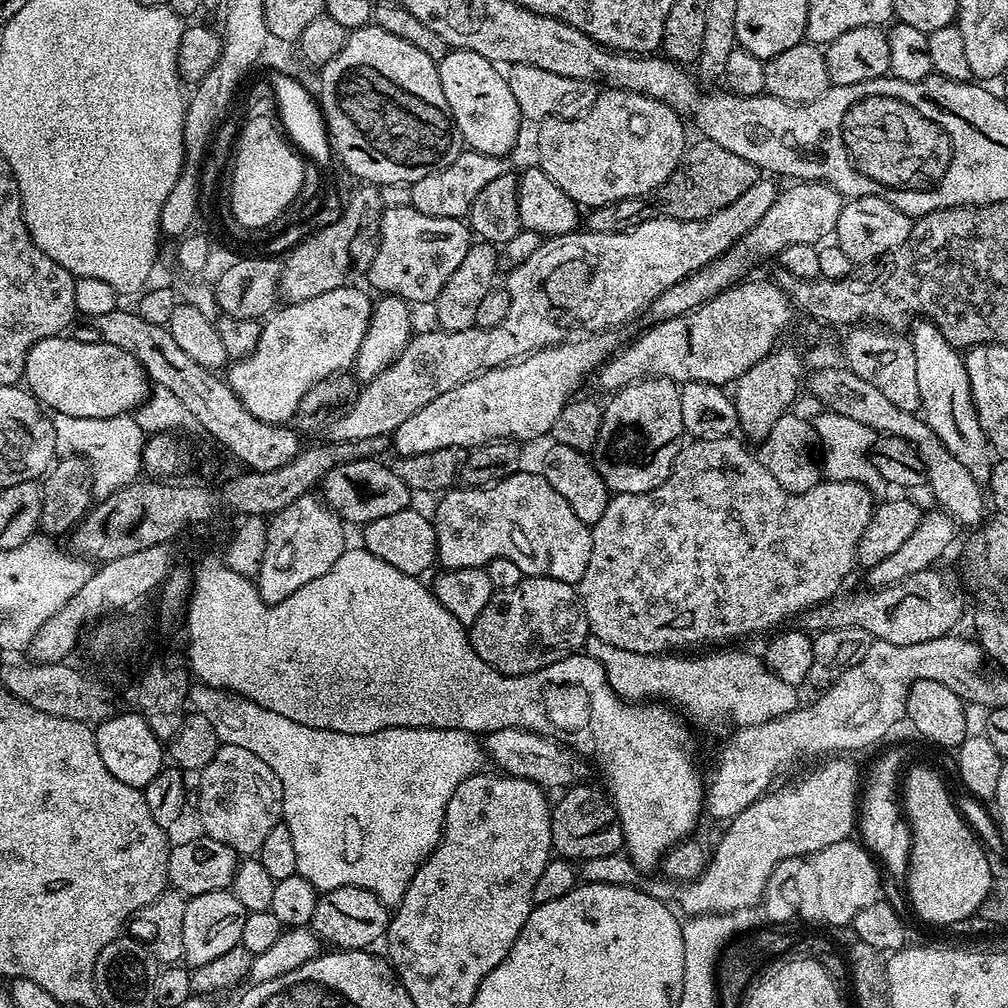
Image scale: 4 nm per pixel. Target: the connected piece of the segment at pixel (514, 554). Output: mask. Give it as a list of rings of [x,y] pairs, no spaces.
[[[516,470],[504,480],[498,480],[495,484],[489,484],[487,488],[456,486],[443,493],[439,497],[439,500],[440,505],[436,508],[434,523],[436,525],[436,554],[441,569],[483,568],[485,564],[489,564],[494,558],[510,558],[510,562],[514,562],[514,566],[522,569],[525,576],[558,578],[558,582],[566,582],[567,584],[576,586],[579,585],[582,574],[586,574],[586,565],[590,562],[590,550],[592,549],[591,527],[584,524],[582,518],[578,518],[578,514],[574,514],[574,510],[570,510],[569,504],[566,503],[566,498],[562,498],[562,494],[558,494],[558,490],[554,490],[554,486],[550,486],[550,482],[546,482],[546,478],[539,471],[520,472],[520,470]]]

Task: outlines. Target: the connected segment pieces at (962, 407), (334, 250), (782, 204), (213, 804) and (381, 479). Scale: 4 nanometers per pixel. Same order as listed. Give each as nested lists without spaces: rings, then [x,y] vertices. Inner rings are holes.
[[[923,318],[911,325],[910,339],[914,362],[918,366],[918,402],[922,406],[922,418],[946,450],[967,469],[971,478],[978,484],[986,484],[996,458],[977,417],[964,356],[952,348],[946,338],[942,338],[942,334],[929,320]]]
[[[379,187],[361,188],[364,188],[361,192],[347,197],[344,213],[340,215],[338,222],[330,222],[330,226],[319,228],[283,257],[280,265],[279,295],[287,303],[306,302],[306,298],[318,298],[318,294],[327,294],[330,290],[338,290],[349,283],[348,275],[352,272],[352,243],[359,238],[360,232],[364,236],[370,235],[371,232],[373,235],[373,225],[371,228],[364,223],[367,220],[379,221],[380,214],[385,209]]]
[[[792,182],[787,186],[789,188],[786,189],[785,192],[784,189],[777,191],[774,206],[770,206],[770,210],[766,210],[766,214],[762,218],[762,222],[758,222],[758,226],[754,226],[752,230],[744,235],[725,256],[720,256],[712,264],[698,269],[697,272],[691,272],[682,282],[670,286],[670,290],[666,290],[652,303],[650,309],[651,315],[656,315],[655,319],[661,321],[669,320],[672,316],[681,316],[687,312],[693,312],[698,306],[702,306],[706,301],[715,298],[719,292],[724,292],[727,288],[732,287],[733,284],[743,281],[746,276],[744,271],[746,271],[751,264],[756,264],[759,260],[766,259],[767,256],[772,256],[772,258],[779,257],[780,252],[786,246],[798,246],[799,244],[811,244],[816,246],[821,242],[827,241],[836,230],[838,214],[842,207],[842,197],[840,193],[835,192],[830,185],[823,182]]]
[[[220,744],[210,762],[198,772],[200,793],[196,796],[196,808],[200,811],[200,824],[203,835],[214,838],[244,858],[252,858],[259,853],[266,834],[281,823],[284,811],[282,786],[258,758],[242,746]]]
[[[380,458],[367,460],[350,460],[347,464],[334,466],[328,472],[328,498],[326,504],[345,525],[363,526],[378,518],[387,518],[390,514],[398,514],[398,510],[413,507],[414,493],[412,489],[398,478],[395,467],[384,465]]]

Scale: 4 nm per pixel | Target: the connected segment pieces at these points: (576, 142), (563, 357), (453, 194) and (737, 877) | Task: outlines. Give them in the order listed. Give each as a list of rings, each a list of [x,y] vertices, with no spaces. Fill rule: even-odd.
[[[604,90],[599,93],[583,116],[567,120],[561,116],[549,116],[539,121],[536,132],[536,156],[538,166],[578,206],[591,210],[619,200],[647,197],[647,192],[659,189],[670,178],[684,159],[684,121],[679,112],[666,106],[662,100],[644,96],[640,92]]]
[[[615,331],[594,332],[583,338],[569,338],[559,344],[550,344],[546,348],[539,348],[537,352],[529,356],[522,356],[511,364],[503,364],[497,368],[486,368],[484,371],[472,376],[466,382],[454,386],[454,390],[446,390],[446,394],[438,394],[434,402],[426,402],[418,414],[410,414],[402,426],[391,433],[390,444],[396,448],[396,456],[417,456],[418,454],[430,454],[430,450],[442,450],[443,448],[466,448],[475,450],[485,446],[491,446],[495,440],[509,442],[525,442],[524,440],[536,440],[539,436],[547,437],[551,433],[558,414],[568,404],[568,401],[577,395],[576,392],[584,384],[588,375],[595,373],[600,365],[617,351]]]
[[[461,150],[458,158],[450,162],[442,170],[434,174],[426,174],[426,178],[418,178],[418,182],[410,185],[412,189],[411,207],[418,209],[430,218],[454,218],[459,220],[467,217],[470,206],[474,206],[474,198],[494,178],[502,178],[502,174],[509,171],[509,161],[502,156],[482,154],[471,150]]]
[[[840,758],[825,759],[821,768],[814,769],[797,784],[769,791],[750,806],[746,806],[742,814],[732,817],[725,827],[729,828],[725,830],[724,837],[717,842],[716,849],[711,849],[709,862],[702,875],[697,880],[677,887],[680,889],[676,892],[676,900],[680,903],[679,911],[684,911],[685,917],[755,909],[755,904],[757,907],[765,897],[772,872],[784,859],[797,859],[808,855],[811,857],[826,846],[834,846],[834,842],[842,842],[853,835],[857,827],[857,803],[861,794],[862,772],[861,769],[856,769],[854,761],[836,759]]]

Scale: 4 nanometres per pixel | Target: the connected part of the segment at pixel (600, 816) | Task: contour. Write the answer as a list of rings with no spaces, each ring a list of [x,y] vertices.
[[[579,784],[569,787],[561,795],[565,796],[557,804],[555,801],[551,805],[550,830],[555,855],[573,862],[583,862],[621,851],[624,848],[624,835],[611,800],[599,787],[596,789],[588,784]]]

